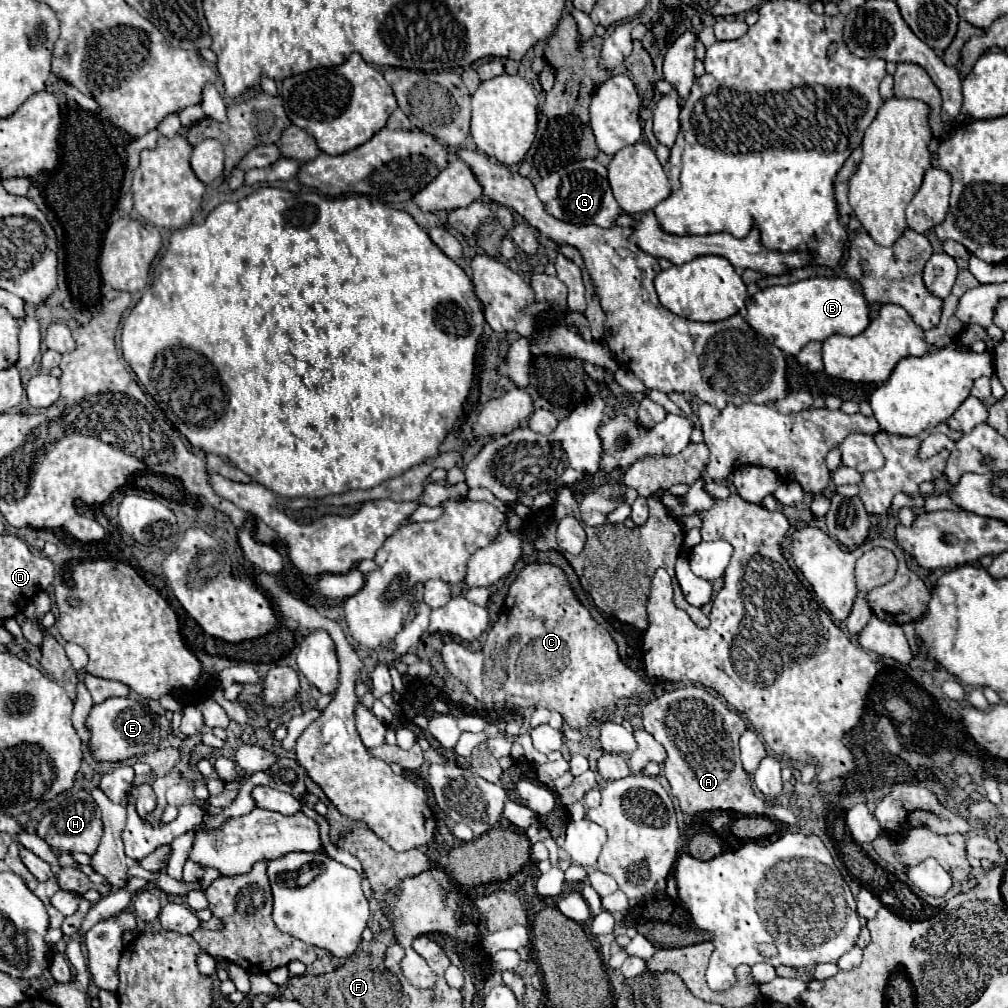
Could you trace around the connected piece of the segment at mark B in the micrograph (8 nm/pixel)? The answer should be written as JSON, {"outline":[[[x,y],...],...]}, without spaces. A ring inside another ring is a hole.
{"outline":[[[813,277],[791,285],[775,285],[757,291],[747,303],[747,323],[785,355],[797,355],[811,341],[825,341],[833,333],[855,337],[869,325],[869,305],[859,283]]]}

